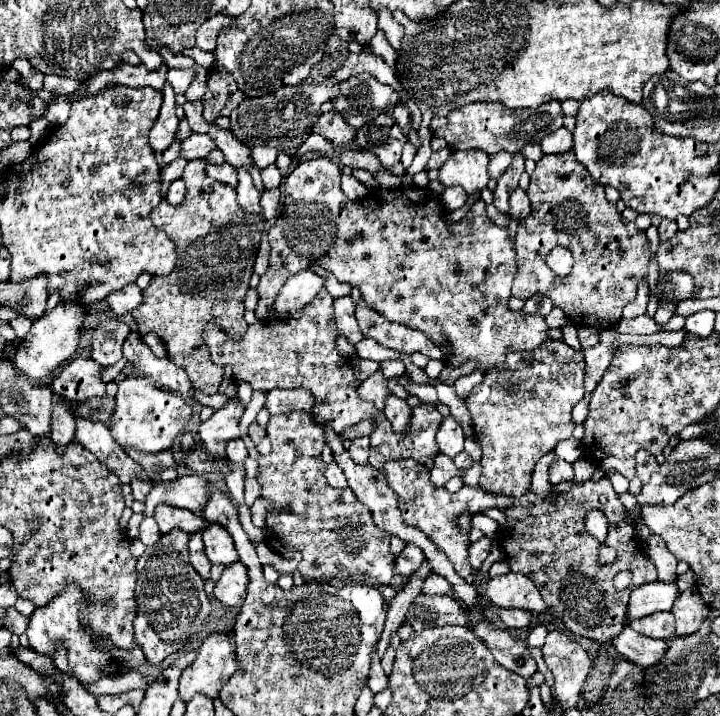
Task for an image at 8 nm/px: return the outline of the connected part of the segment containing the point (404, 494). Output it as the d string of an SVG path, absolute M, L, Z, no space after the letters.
M392 461L390 465L386 465L386 471L382 473L386 475L390 487L397 494L398 507L404 523L420 529L430 541L434 541L434 545L438 545L438 549L446 553L446 557L450 559L450 563L454 565L460 577L472 575L470 561L468 561L470 539L468 535L462 535L458 531L458 515L462 511L470 511L472 515L476 515L480 509L486 509L486 507L502 509L506 505L512 505L514 499L486 493L480 487L462 487L458 493L448 493L446 489L434 487L430 481L430 473L424 469L424 465L418 465L416 461Z

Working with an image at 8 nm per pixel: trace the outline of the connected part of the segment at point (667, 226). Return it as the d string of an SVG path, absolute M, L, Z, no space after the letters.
M662 219L662 223L658 225L658 235L662 241L674 237L676 231L678 231L678 227L676 227L676 221L672 221L672 219Z

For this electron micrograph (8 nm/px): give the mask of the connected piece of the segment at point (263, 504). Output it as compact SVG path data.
M258 497L258 499L254 501L254 505L252 505L252 523L254 523L256 527L264 527L266 515L268 515L270 511L274 511L274 505L272 505L268 499Z

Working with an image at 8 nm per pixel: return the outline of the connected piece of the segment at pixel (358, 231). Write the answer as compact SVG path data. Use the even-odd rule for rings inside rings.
M328 157L300 163L284 179L282 187L284 207L268 231L268 241L272 245L270 265L258 283L259 301L255 309L258 319L264 319L273 311L276 295L288 277L316 263L334 273L338 281L358 287L366 305L382 313L388 321L422 331L434 341L434 345L446 347L448 353L444 363L452 369L460 369L464 363L472 361L474 369L486 373L502 363L506 353L534 351L550 339L548 325L542 317L508 309L508 299L512 297L510 287L518 271L514 239L508 235L508 227L498 227L492 223L492 219L486 215L486 205L482 199L478 199L468 215L456 225L446 225L446 211L442 209L444 205L440 197L414 185L400 185L398 189L374 189L362 201L354 203L342 193L340 167Z

